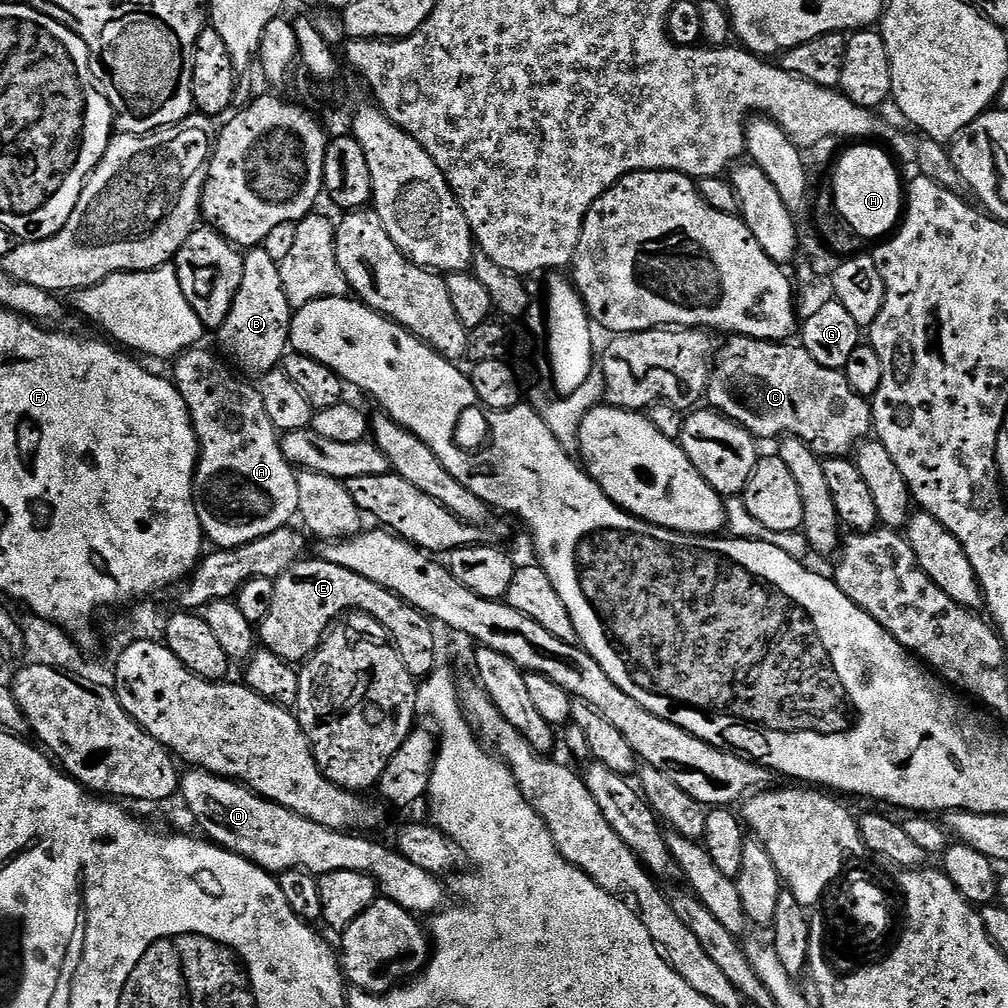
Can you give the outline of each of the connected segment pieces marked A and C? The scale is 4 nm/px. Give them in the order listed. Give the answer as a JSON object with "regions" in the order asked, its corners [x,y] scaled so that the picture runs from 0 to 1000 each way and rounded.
{"regions":[[[[202,343],[188,345],[174,354],[169,370],[187,404],[194,435],[198,438],[198,456],[194,459],[194,505],[205,539],[220,544],[239,544],[272,526],[287,523],[298,506],[296,468],[278,445],[278,433],[260,403],[258,386],[222,362]]],[[[731,332],[719,337],[722,338],[718,346],[709,350],[704,365],[700,397],[709,408],[735,421],[745,433],[755,438],[790,433],[814,454],[837,454],[866,432],[865,402],[845,385],[834,366],[820,365],[808,359],[793,340],[749,337]]]]}

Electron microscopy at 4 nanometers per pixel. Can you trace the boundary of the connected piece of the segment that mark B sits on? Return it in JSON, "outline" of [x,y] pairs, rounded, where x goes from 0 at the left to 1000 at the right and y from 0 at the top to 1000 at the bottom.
{"outline":[[[262,245],[249,247],[243,253],[242,267],[240,268],[240,284],[232,296],[232,304],[228,304],[228,312],[224,319],[216,326],[218,341],[233,356],[231,364],[248,375],[257,375],[277,364],[288,345],[288,325],[292,307],[284,296],[284,288],[280,284],[280,272],[275,258],[264,252]]]}

